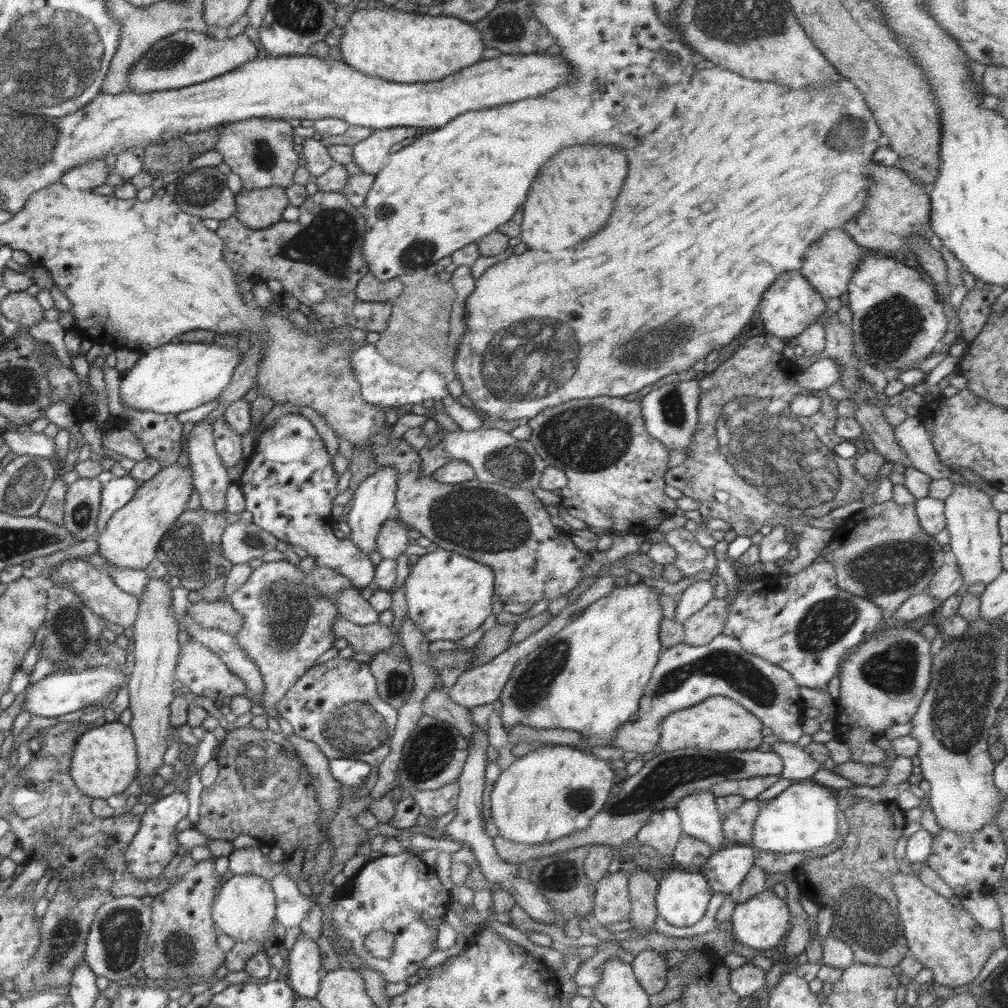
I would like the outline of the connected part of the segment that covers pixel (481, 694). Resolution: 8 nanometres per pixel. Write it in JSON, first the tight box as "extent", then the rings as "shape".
{"extent":[447,576,615,709],"shape":[[[613,576],[599,577],[585,592],[583,592],[578,599],[574,602],[567,604],[561,609],[561,611],[553,616],[544,628],[538,630],[534,634],[531,634],[528,638],[521,640],[520,642],[510,645],[502,654],[498,654],[494,660],[478,668],[472,668],[470,670],[464,670],[463,673],[458,677],[458,680],[447,690],[447,695],[450,700],[456,701],[458,704],[471,709],[474,706],[484,706],[484,704],[492,704],[498,700],[501,690],[510,678],[511,672],[515,666],[528,654],[538,648],[545,640],[548,640],[552,635],[557,635],[568,623],[573,620],[570,618],[572,614],[579,613],[586,609],[590,603],[603,597],[606,593],[609,593],[615,587]]]}

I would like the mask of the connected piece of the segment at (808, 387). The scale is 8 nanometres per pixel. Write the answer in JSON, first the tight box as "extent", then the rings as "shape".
{"extent":[796,357,840,392],"shape":[[[822,357],[815,361],[796,378],[798,386],[805,392],[827,390],[840,380],[838,364],[829,357]]]}

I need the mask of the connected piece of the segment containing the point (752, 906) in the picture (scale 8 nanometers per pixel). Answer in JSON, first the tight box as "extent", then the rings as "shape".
{"extent":[731,887,792,950],"shape":[[[771,887],[756,894],[747,902],[737,904],[731,917],[731,924],[732,934],[736,941],[756,950],[775,948],[780,940],[785,939],[792,926],[789,906],[785,900],[778,898]]]}

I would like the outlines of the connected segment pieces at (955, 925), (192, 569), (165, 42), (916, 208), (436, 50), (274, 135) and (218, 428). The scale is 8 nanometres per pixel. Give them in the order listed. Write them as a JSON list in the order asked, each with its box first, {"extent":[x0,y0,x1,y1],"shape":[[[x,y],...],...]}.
[{"extent":[892,871,1006,990],"shape":[[[901,871],[894,874],[892,891],[898,899],[909,954],[932,970],[933,982],[938,985],[962,990],[980,974],[990,955],[1006,946],[1001,930],[988,931],[980,927],[966,909],[955,908],[947,897],[924,885],[917,876],[903,874]]]},{"extent":[156,507,234,591],"shape":[[[201,507],[197,510],[187,508],[182,512],[176,524],[159,540],[156,553],[156,557],[171,571],[170,579],[180,587],[197,591],[216,577],[227,577],[234,564],[223,557],[221,536],[228,526],[222,513],[214,514]]]},{"extent":[129,31,258,93],"shape":[[[179,31],[154,43],[152,49],[129,70],[129,87],[135,93],[187,87],[230,72],[254,60],[258,53],[244,34],[227,40],[214,40],[202,33]]]},{"extent":[843,163,935,253],"shape":[[[870,163],[869,185],[862,210],[844,223],[843,230],[866,251],[882,250],[891,253],[896,250],[909,250],[907,238],[922,235],[928,240],[935,232],[931,227],[930,195],[915,178],[902,171],[898,164],[884,166]]]},{"extent":[340,5,485,83],"shape":[[[379,5],[368,9],[354,9],[340,40],[341,60],[352,68],[370,76],[379,76],[393,83],[419,83],[435,81],[458,72],[482,59],[485,44],[474,24],[453,16],[430,16],[402,12],[394,7]]]},{"extent":[215,118,298,189],"shape":[[[256,118],[221,125],[215,148],[222,154],[223,162],[242,180],[242,189],[290,187],[298,165],[294,151],[293,127],[289,121],[274,118]]]},{"extent":[213,417,244,469],"shape":[[[222,417],[218,418],[213,424],[213,436],[218,458],[222,460],[226,469],[232,468],[244,461],[241,446],[243,438],[236,434],[234,430],[230,430]]]}]

